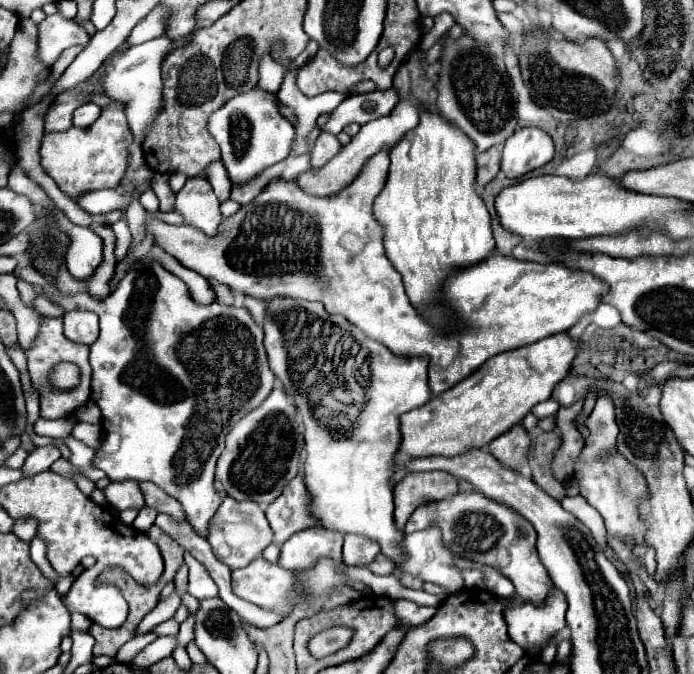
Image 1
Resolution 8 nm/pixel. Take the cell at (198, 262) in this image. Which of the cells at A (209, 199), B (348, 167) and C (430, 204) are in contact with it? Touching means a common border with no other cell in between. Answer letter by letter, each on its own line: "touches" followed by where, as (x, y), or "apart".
A: touches (203, 231)
B: touches (345, 186)
C: touches (401, 274)

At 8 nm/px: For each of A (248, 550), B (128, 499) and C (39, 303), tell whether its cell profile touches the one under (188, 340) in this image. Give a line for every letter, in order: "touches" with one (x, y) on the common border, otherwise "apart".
A: touches (214, 516)
B: touches (125, 479)
C: touches (55, 304)

